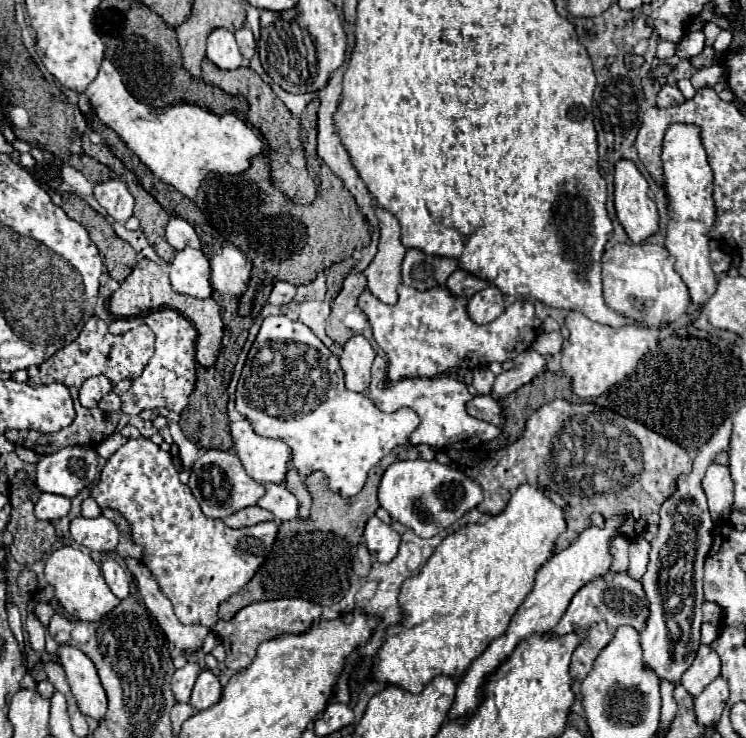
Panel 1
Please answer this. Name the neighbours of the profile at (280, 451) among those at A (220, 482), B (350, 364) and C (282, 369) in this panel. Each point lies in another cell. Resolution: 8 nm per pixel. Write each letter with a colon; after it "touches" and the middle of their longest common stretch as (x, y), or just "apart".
A: touches (245, 470)
B: apart
C: touches (271, 437)

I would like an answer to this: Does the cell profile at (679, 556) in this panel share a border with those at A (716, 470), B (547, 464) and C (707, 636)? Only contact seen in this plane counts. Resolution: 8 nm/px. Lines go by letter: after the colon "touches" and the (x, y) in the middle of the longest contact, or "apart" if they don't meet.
A: touches (705, 494)
B: touches (676, 488)
C: touches (699, 633)

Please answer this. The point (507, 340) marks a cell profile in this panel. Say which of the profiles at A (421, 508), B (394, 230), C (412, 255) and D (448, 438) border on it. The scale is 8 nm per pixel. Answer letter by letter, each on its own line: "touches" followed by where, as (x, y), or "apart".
A: apart
B: touches (385, 302)
C: touches (422, 290)
D: touches (407, 376)

